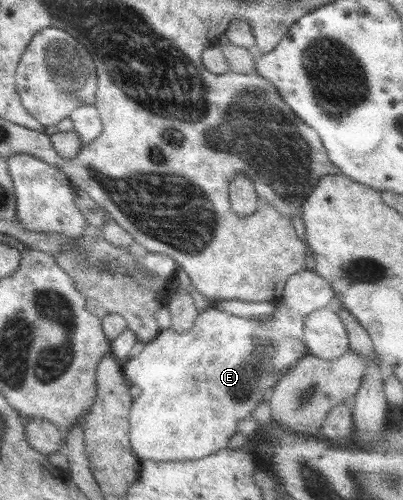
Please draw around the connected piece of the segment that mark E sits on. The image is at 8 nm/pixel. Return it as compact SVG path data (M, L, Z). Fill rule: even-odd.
M313 269L301 270L289 276L284 287L284 293L280 299L274 301L276 308L272 316L268 320L254 320L244 317L239 317L230 313L225 313L217 309L214 305L203 309L198 313L197 319L193 327L185 333L177 333L173 328L161 329L160 332L153 338L153 341L144 344L141 353L130 358L122 365L123 377L130 384L128 395L132 397L132 406L129 410L129 441L131 447L136 453L139 460L150 461L186 461L199 460L209 455L213 455L219 450L225 449L229 440L237 433L237 425L239 422L252 415L257 404L264 399L268 391L272 391L277 382L284 376L289 368L292 368L302 357L309 355L308 347L305 343L305 316L312 311L321 309L322 307L332 307L335 301L333 288L328 281L321 279Z

